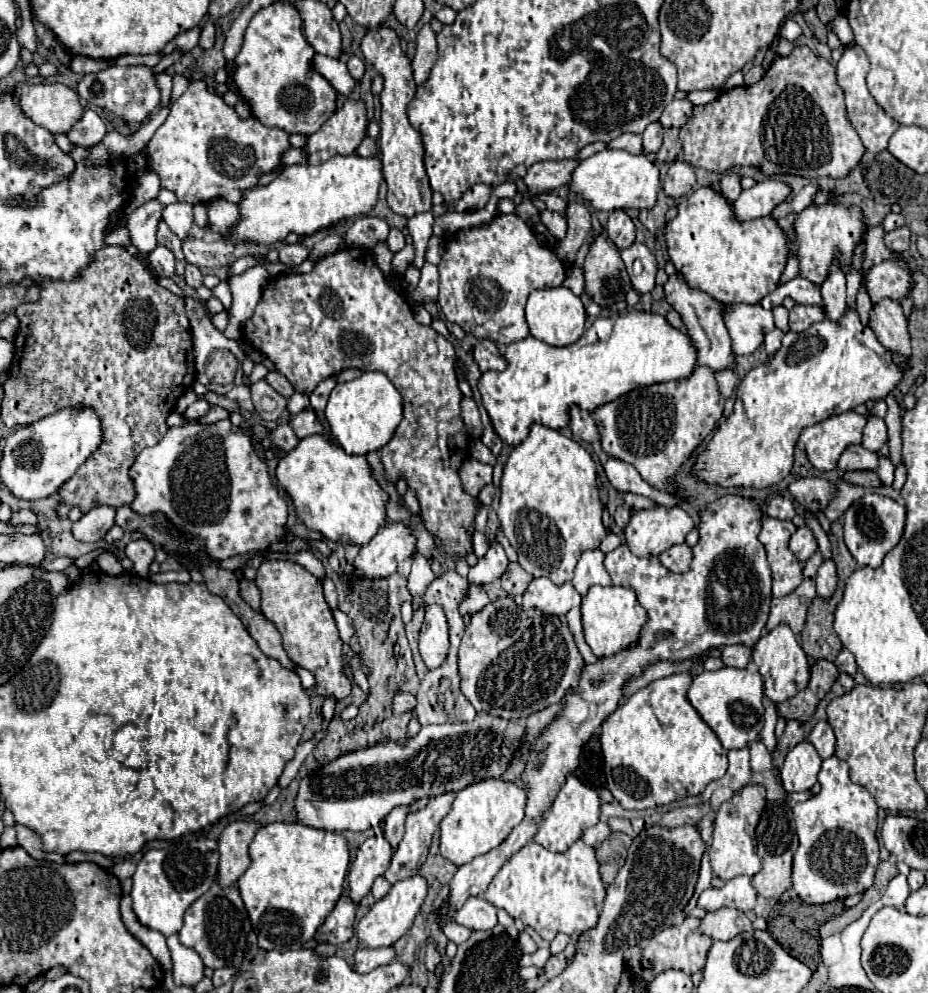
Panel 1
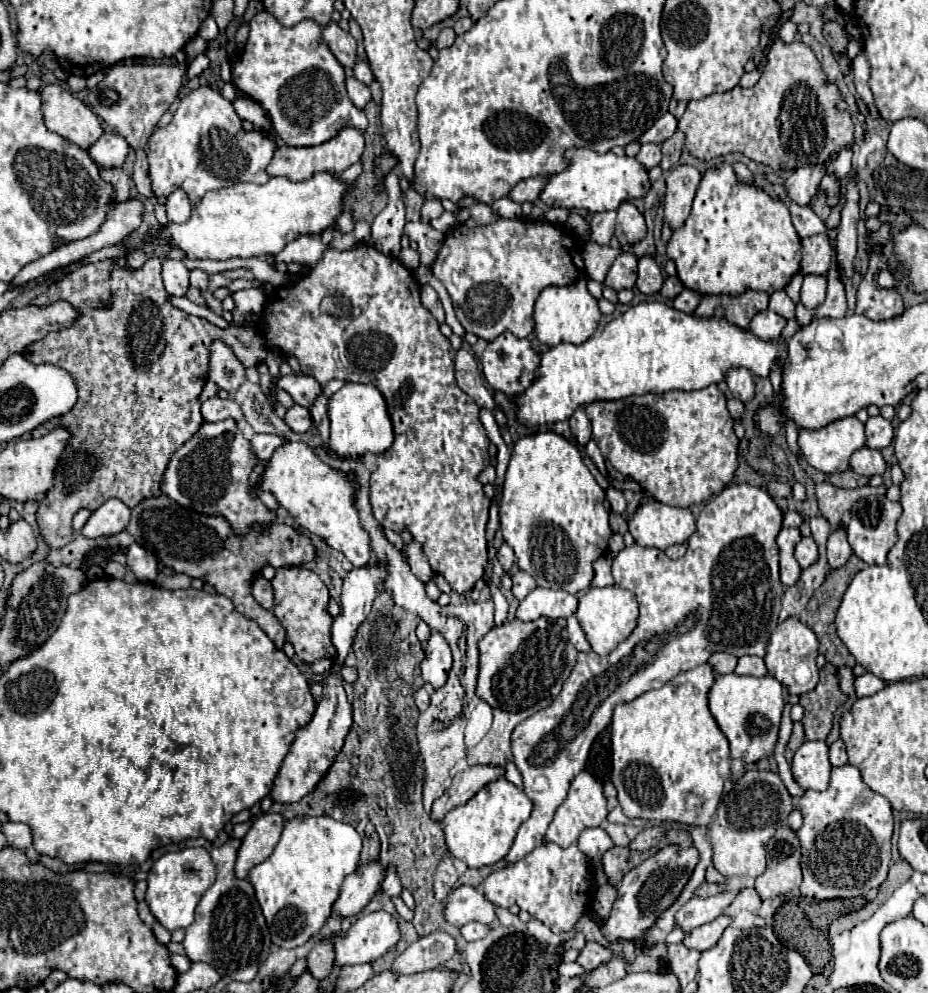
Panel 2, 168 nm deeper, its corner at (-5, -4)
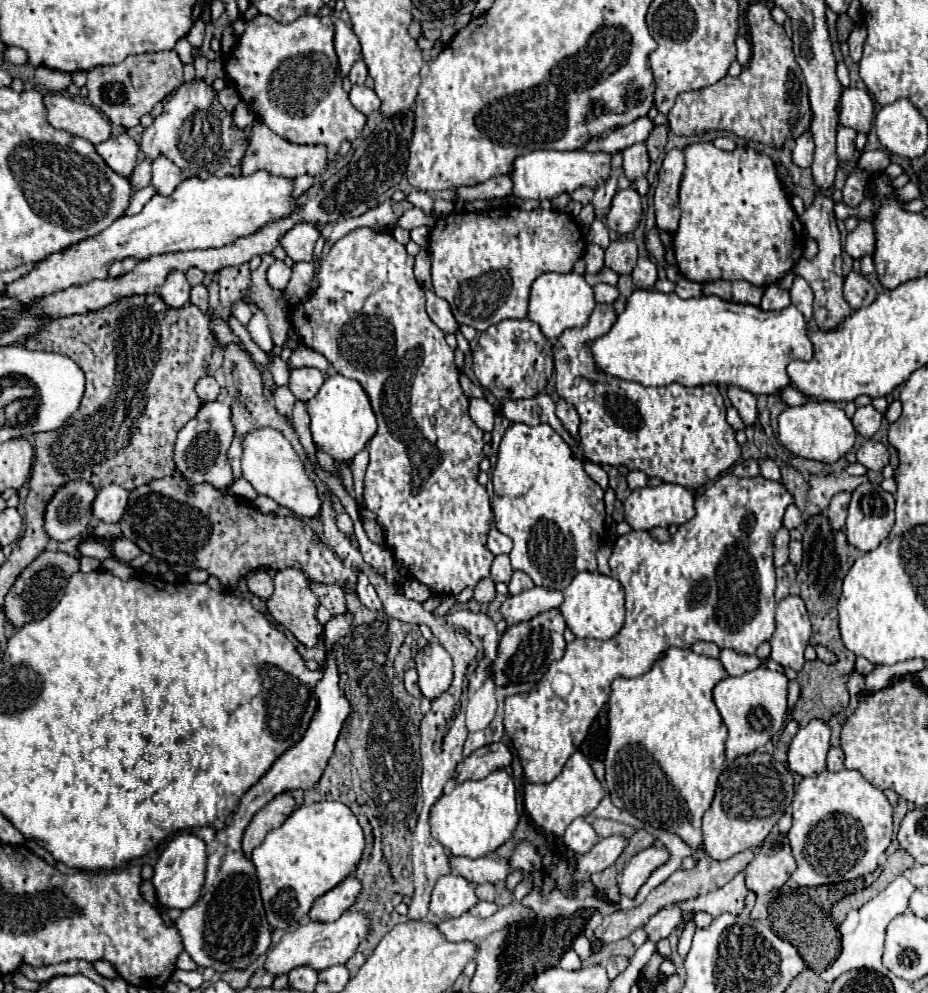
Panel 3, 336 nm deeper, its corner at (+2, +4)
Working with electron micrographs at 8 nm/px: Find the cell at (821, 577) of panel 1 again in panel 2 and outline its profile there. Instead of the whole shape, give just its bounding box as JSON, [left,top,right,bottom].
[828,526,852,570]

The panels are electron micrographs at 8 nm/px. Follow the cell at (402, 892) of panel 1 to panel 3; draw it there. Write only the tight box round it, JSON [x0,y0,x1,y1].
[263,910,369,976]

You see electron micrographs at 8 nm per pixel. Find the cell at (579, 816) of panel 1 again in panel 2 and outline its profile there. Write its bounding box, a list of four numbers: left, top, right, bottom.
[544,770,608,848]

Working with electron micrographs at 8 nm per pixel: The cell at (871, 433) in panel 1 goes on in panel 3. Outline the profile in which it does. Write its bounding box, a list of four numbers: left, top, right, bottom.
[853,406,883,438]

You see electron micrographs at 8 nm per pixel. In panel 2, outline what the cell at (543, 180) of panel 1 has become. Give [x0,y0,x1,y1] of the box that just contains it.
[508,176,548,202]

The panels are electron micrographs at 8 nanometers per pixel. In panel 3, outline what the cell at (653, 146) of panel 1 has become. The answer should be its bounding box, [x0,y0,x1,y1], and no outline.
[623,144,649,180]

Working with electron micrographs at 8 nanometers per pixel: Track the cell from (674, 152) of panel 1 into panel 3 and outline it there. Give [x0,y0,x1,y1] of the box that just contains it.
[645,126,667,160]

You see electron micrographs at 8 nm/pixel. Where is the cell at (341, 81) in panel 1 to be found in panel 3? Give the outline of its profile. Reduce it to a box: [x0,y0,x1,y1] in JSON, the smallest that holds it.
[349,86,381,116]

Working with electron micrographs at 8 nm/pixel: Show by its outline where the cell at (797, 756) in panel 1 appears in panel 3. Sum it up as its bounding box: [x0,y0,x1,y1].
[789,718,831,776]

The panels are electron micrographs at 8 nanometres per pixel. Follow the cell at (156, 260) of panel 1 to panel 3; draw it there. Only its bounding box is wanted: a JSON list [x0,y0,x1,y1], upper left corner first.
[159,272,191,308]

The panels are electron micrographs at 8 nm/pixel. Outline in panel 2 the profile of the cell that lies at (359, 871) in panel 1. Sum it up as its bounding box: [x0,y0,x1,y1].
[334,860,384,916]

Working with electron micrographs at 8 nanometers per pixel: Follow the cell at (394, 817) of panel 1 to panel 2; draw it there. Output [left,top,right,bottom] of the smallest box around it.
[382,868,402,896]

